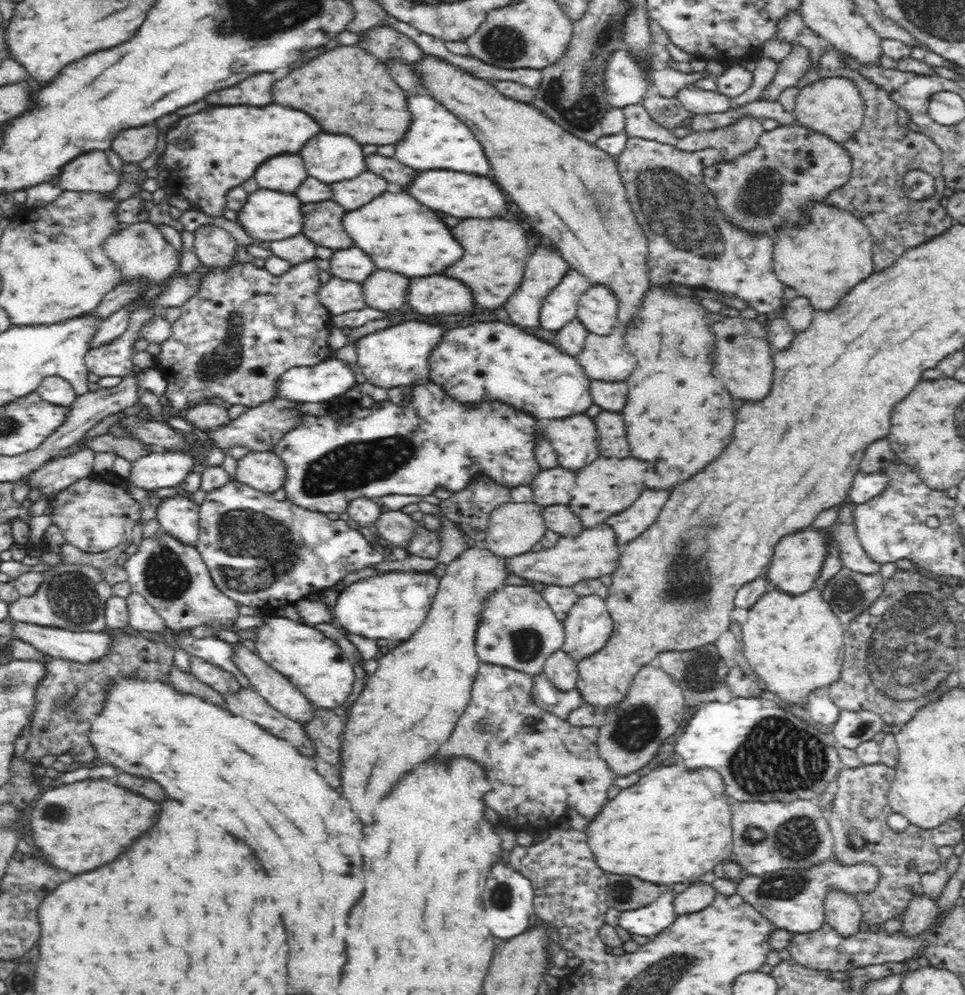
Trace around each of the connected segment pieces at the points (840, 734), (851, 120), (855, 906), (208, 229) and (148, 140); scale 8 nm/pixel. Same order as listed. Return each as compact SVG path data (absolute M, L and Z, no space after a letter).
M841 710L838 722L832 727L832 734L842 747L855 749L863 742L872 740L877 732L884 730L887 730L886 722L874 712Z
M822 78L800 90L795 98L792 115L794 120L804 128L842 144L855 137L861 130L863 112L863 102L853 82L847 78Z
M830 888L824 899L825 923L844 937L860 930L863 912L857 896L844 890Z
M208 223L194 232L194 248L200 264L209 268L226 268L236 260L238 243L222 227Z
M155 124L121 131L111 142L112 152L123 162L138 164L157 150L158 133Z

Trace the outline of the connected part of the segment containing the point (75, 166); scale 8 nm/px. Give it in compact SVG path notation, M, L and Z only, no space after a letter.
M94 150L78 156L62 168L58 185L63 191L74 193L110 194L120 186L120 178L108 163L104 151Z

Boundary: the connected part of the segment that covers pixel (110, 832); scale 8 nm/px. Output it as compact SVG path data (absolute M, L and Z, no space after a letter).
M86 778L82 782L63 784L44 792L34 802L30 818L26 820L32 832L30 838L52 866L70 874L90 872L102 866L102 862L110 862L110 858L114 858L114 854L118 854L134 834L142 834L142 830L154 822L156 804L104 780Z

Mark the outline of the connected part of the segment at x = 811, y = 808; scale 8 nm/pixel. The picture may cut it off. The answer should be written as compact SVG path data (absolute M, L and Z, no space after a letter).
M790 800L790 802L738 802L732 806L733 855L731 859L740 863L748 875L762 877L770 872L788 868L812 868L820 864L828 864L836 858L833 836L829 824L829 810L818 806L812 800Z

